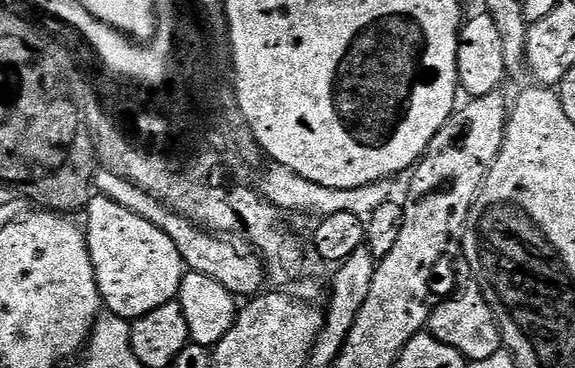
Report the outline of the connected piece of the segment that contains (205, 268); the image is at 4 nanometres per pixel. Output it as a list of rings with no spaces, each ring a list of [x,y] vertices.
[[[102,168],[95,173],[94,186],[101,195],[108,196],[112,201],[118,202],[125,208],[131,208],[140,217],[146,218],[147,221],[162,229],[178,246],[179,254],[189,271],[214,278],[238,298],[252,298],[263,291],[265,287],[263,284],[266,284],[266,266],[259,255],[242,254],[234,245],[224,241],[227,239],[203,230],[199,225],[193,223],[187,215],[174,211],[169,205],[162,203],[161,199],[108,170]]]

